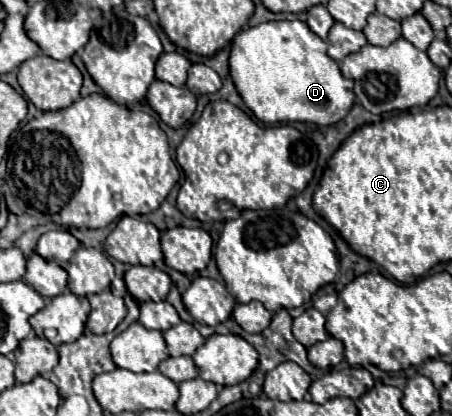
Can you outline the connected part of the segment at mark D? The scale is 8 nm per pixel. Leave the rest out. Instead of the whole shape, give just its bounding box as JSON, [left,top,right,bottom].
[229,20,355,126]

